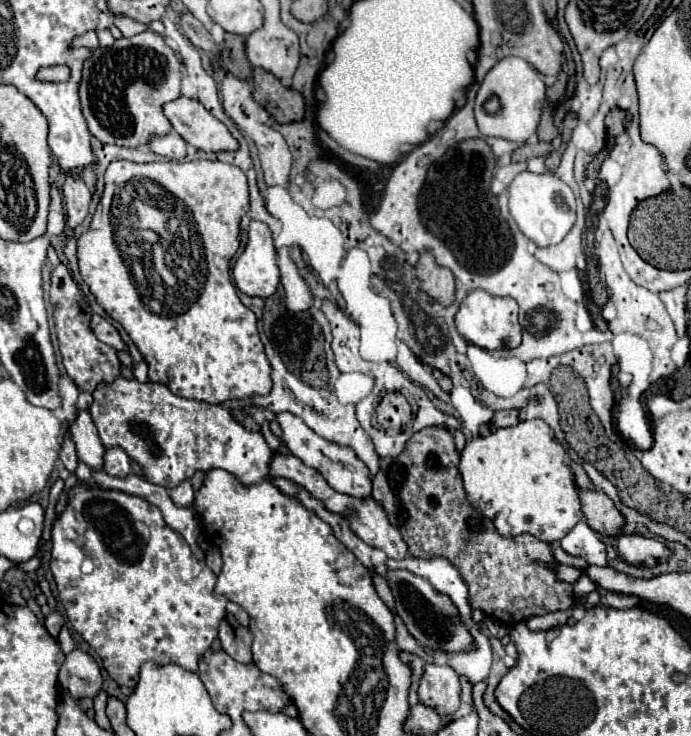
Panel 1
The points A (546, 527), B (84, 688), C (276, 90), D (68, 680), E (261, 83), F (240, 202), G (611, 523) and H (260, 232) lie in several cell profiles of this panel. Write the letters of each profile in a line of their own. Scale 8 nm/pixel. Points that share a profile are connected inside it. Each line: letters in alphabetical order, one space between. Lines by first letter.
A
B D
C E
F
G
H

